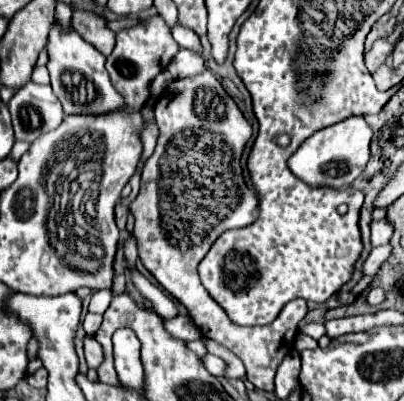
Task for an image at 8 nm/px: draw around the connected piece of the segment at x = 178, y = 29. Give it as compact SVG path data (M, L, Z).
M175 25L171 31L173 31L173 37L175 37L175 41L179 43L179 47L189 49L189 51L193 51L195 55L199 55L201 59L205 59L201 41L199 41L199 37L197 37L191 29L187 29L187 27L183 27L183 25Z

